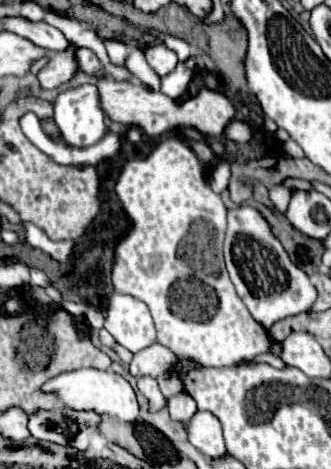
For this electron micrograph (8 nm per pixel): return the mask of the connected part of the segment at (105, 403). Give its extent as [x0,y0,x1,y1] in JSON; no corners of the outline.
[45,369,139,421]

